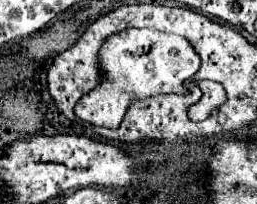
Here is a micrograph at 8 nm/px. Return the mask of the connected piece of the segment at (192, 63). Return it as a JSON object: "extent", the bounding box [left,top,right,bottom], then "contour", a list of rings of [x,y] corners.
{"extent":[74,28,200,130],"contour":[[[126,28],[122,32],[110,34],[100,46],[98,62],[98,86],[78,100],[74,112],[80,120],[110,130],[120,128],[128,108],[138,100],[158,94],[188,94],[188,88],[182,84],[200,68],[200,56],[186,38],[150,28]]]}

